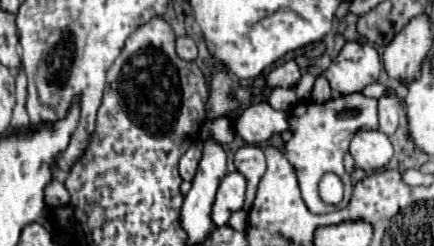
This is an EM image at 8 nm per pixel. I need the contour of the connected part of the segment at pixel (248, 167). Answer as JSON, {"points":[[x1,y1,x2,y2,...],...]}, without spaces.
{"points":[[240,147,236,151,236,155,234,155,234,165,248,179,246,201,244,201,244,209,248,211,252,207,254,199,256,199,258,183,260,183,262,175,266,173,266,157,264,157,264,151,258,149,258,147]]}

